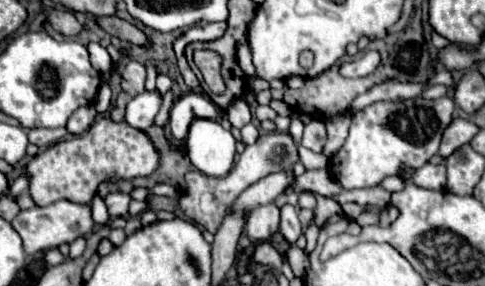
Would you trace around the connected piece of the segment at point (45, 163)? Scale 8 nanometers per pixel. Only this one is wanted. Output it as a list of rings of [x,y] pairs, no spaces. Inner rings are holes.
[[[100,118],[88,128],[86,134],[76,136],[72,140],[62,140],[36,154],[28,162],[30,196],[38,206],[48,206],[56,200],[90,202],[98,184],[108,176],[114,178],[114,172],[118,172],[120,162],[122,178],[148,176],[158,168],[158,152],[144,132],[130,128],[126,122]]]

